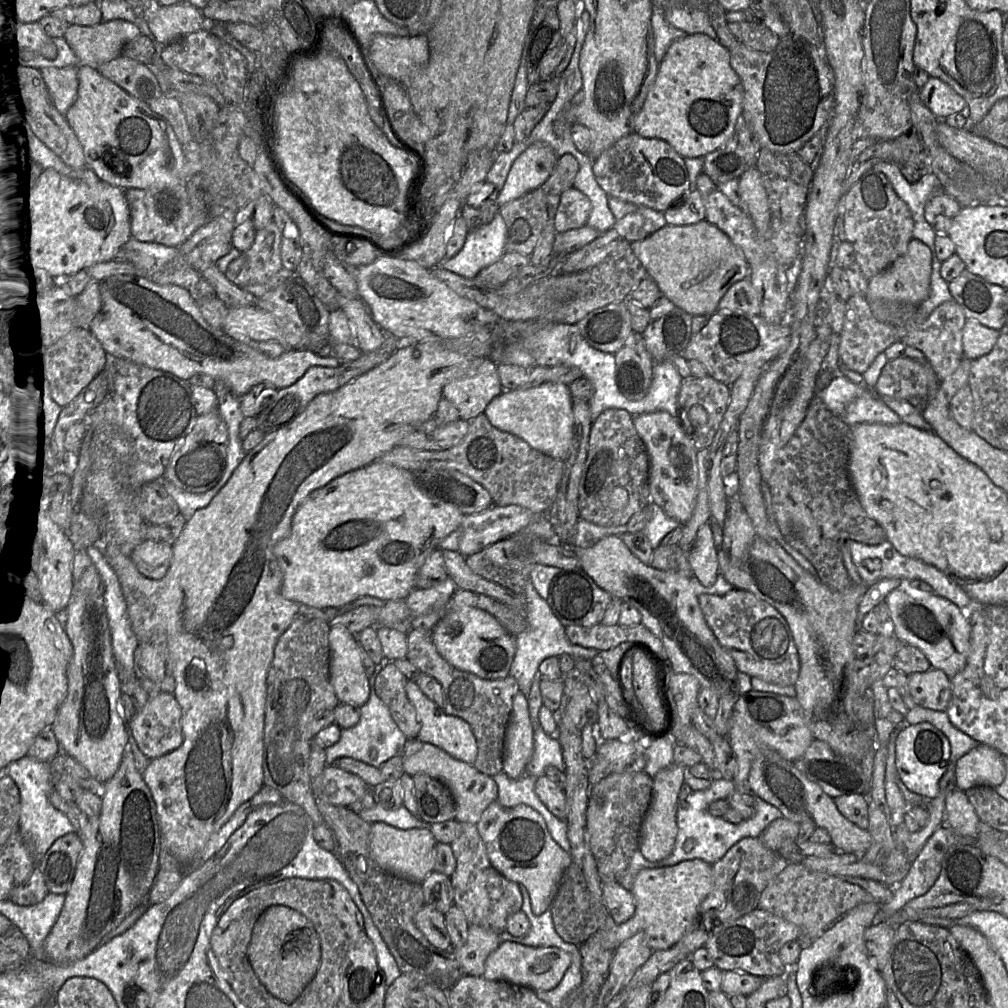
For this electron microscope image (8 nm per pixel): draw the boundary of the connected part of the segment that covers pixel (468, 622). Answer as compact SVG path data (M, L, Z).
M469 606L449 610L434 626L432 640L449 664L488 680L507 677L516 653L515 638L499 622L488 612Z

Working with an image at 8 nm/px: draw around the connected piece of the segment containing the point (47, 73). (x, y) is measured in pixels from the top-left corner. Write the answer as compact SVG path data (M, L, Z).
M48 67L40 69L40 73L54 106L61 114L65 114L77 96L77 69Z

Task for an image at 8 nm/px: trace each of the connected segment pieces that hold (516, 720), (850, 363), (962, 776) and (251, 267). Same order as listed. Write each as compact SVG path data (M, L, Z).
M518 691L506 727L503 751L503 772L510 778L521 777L534 752L534 731L527 697Z
M851 294L849 299L847 300L843 328L841 333L839 334L838 356L840 363L840 372L841 367L843 367L845 369L863 374L869 368L878 354L884 352L887 347L898 340L900 340L900 331L898 327L891 324L879 322L872 315L866 297L860 294Z
M979 744L957 761L955 786L964 792L978 786L994 788L1005 776L1003 755L990 746Z
M271 221L265 228L256 231L252 246L229 264L225 276L231 283L244 288L264 283L281 268L283 268L281 260L281 232L277 225Z

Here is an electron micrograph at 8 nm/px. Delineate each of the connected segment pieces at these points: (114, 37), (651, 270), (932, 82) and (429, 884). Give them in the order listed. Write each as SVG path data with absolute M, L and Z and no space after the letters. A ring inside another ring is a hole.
M116 19L93 26L69 25L63 37L80 64L98 67L122 55L123 46L139 34L135 23Z
M706 219L691 225L666 224L646 238L631 242L630 247L648 275L657 283L662 295L692 316L712 315L727 290L734 283L749 277L750 273L749 264L741 249L735 246L723 231Z
M929 77L926 84L919 90L922 103L939 120L961 112L966 107L965 99L944 81Z
M434 870L420 884L425 904L443 914L454 905L454 891L450 877Z

